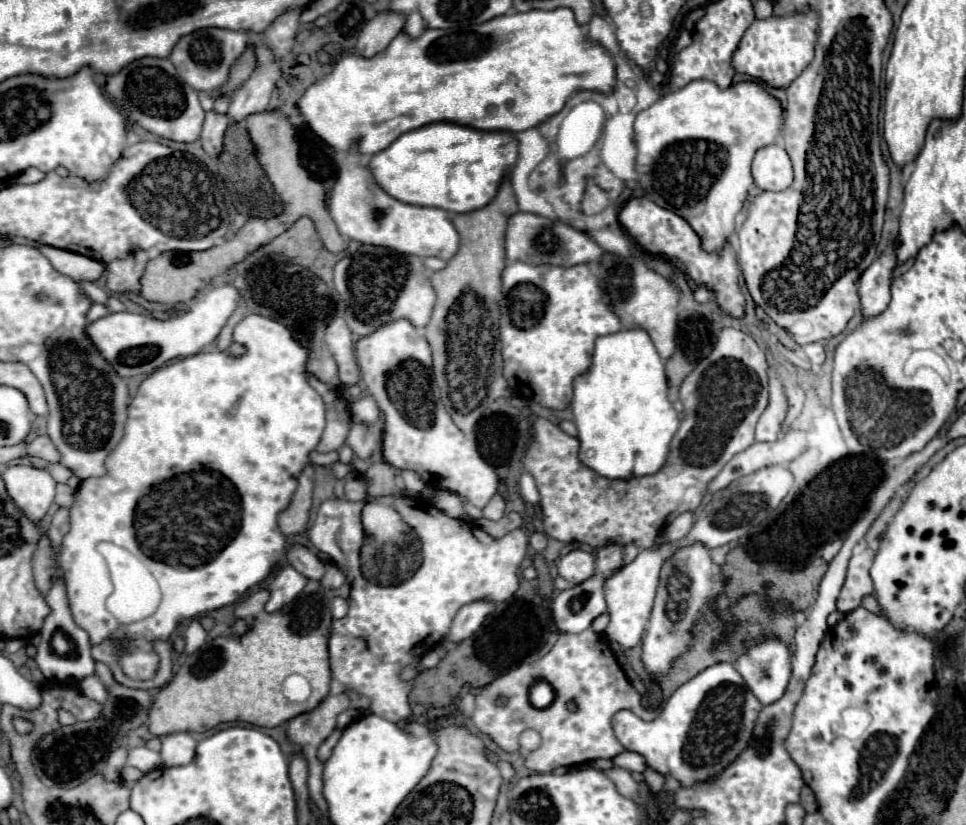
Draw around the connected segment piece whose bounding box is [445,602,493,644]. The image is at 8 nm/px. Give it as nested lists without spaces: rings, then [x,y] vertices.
[[[471,602],[471,604],[463,606],[457,612],[457,616],[455,616],[455,620],[447,632],[445,642],[459,644],[459,642],[467,640],[469,636],[473,636],[491,610],[493,610],[491,602]]]

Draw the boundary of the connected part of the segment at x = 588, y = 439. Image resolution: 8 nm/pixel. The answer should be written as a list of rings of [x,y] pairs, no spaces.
[[[621,330],[597,338],[593,352],[593,366],[589,372],[575,378],[573,416],[577,426],[577,438],[581,442],[579,460],[599,476],[611,480],[629,480],[661,470],[669,456],[669,444],[679,428],[679,414],[667,400],[665,362],[657,354],[649,334],[645,330]]]

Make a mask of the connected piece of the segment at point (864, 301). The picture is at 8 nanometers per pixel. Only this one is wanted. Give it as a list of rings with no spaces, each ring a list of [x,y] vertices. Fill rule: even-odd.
[[[895,250],[883,252],[877,262],[873,262],[859,280],[859,298],[863,320],[879,316],[889,304],[891,290],[891,270],[895,268]]]

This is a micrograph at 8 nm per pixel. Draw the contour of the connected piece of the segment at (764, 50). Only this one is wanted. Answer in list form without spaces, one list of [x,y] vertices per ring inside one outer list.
[[[813,8],[803,12],[791,12],[785,16],[769,16],[755,20],[743,34],[735,54],[733,70],[755,82],[763,82],[771,88],[787,90],[789,84],[811,64],[815,56],[815,44],[819,38],[819,14]]]

